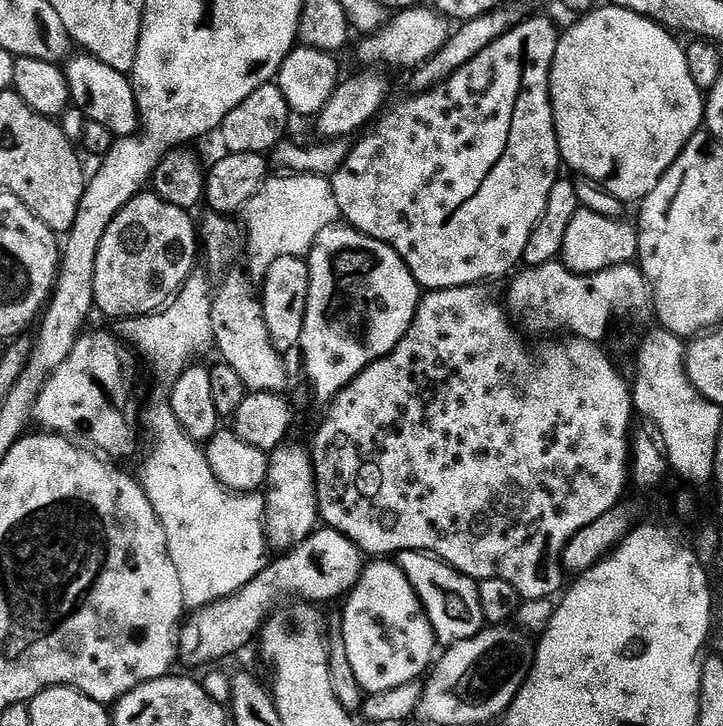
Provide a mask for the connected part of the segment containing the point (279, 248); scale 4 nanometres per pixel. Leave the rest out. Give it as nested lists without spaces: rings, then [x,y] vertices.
[[[307,174],[276,175],[264,183],[262,190],[258,190],[256,197],[242,212],[244,228],[248,231],[248,264],[261,274],[267,273],[279,256],[300,256],[311,252],[313,244],[322,232],[333,227],[342,216],[329,177]]]

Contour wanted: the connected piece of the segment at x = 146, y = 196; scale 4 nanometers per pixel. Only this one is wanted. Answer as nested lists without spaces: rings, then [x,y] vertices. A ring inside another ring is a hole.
[[[145,190],[135,196],[110,222],[102,238],[102,246],[96,259],[94,274],[95,307],[108,316],[131,318],[150,316],[160,311],[184,287],[188,277],[193,275],[196,264],[196,238],[198,242],[198,224],[192,221],[193,213],[179,208],[156,195],[155,191]]]

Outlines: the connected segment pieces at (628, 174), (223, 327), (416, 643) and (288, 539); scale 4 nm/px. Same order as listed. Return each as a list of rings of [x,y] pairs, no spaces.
[[[611,6],[593,7],[577,20],[573,28],[560,32],[548,83],[561,161],[617,200],[642,202],[658,186],[662,174],[670,170],[690,138],[701,131],[705,93],[690,78],[685,45],[679,44],[663,23]]]
[[[228,276],[221,284],[218,292],[212,299],[212,325],[216,335],[215,347],[220,348],[223,363],[234,366],[238,370],[238,378],[248,387],[249,392],[279,392],[287,393],[288,388],[288,368],[284,365],[285,357],[276,348],[272,341],[270,330],[264,321],[264,309],[261,301],[252,293],[252,284],[244,276]]]
[[[388,558],[373,559],[360,575],[360,581],[347,597],[346,603],[342,647],[346,650],[350,666],[365,693],[389,692],[398,686],[406,686],[420,680],[433,667],[438,652],[436,632],[432,628],[427,609],[399,563]]]
[[[285,442],[269,455],[268,483],[266,485],[265,504],[267,514],[265,516],[265,528],[269,547],[278,552],[289,551],[304,541],[312,531],[315,531],[320,522],[322,505],[319,499],[319,483],[315,470],[315,461],[311,453],[293,442]]]

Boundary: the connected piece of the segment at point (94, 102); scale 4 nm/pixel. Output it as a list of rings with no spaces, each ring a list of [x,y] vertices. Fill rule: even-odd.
[[[87,54],[79,55],[70,57],[68,64],[63,65],[75,107],[82,110],[83,115],[93,123],[101,123],[111,130],[113,137],[137,135],[142,121],[140,107],[136,104],[136,89],[133,88],[131,79],[125,73],[114,70],[114,66],[106,66],[106,62]]]

